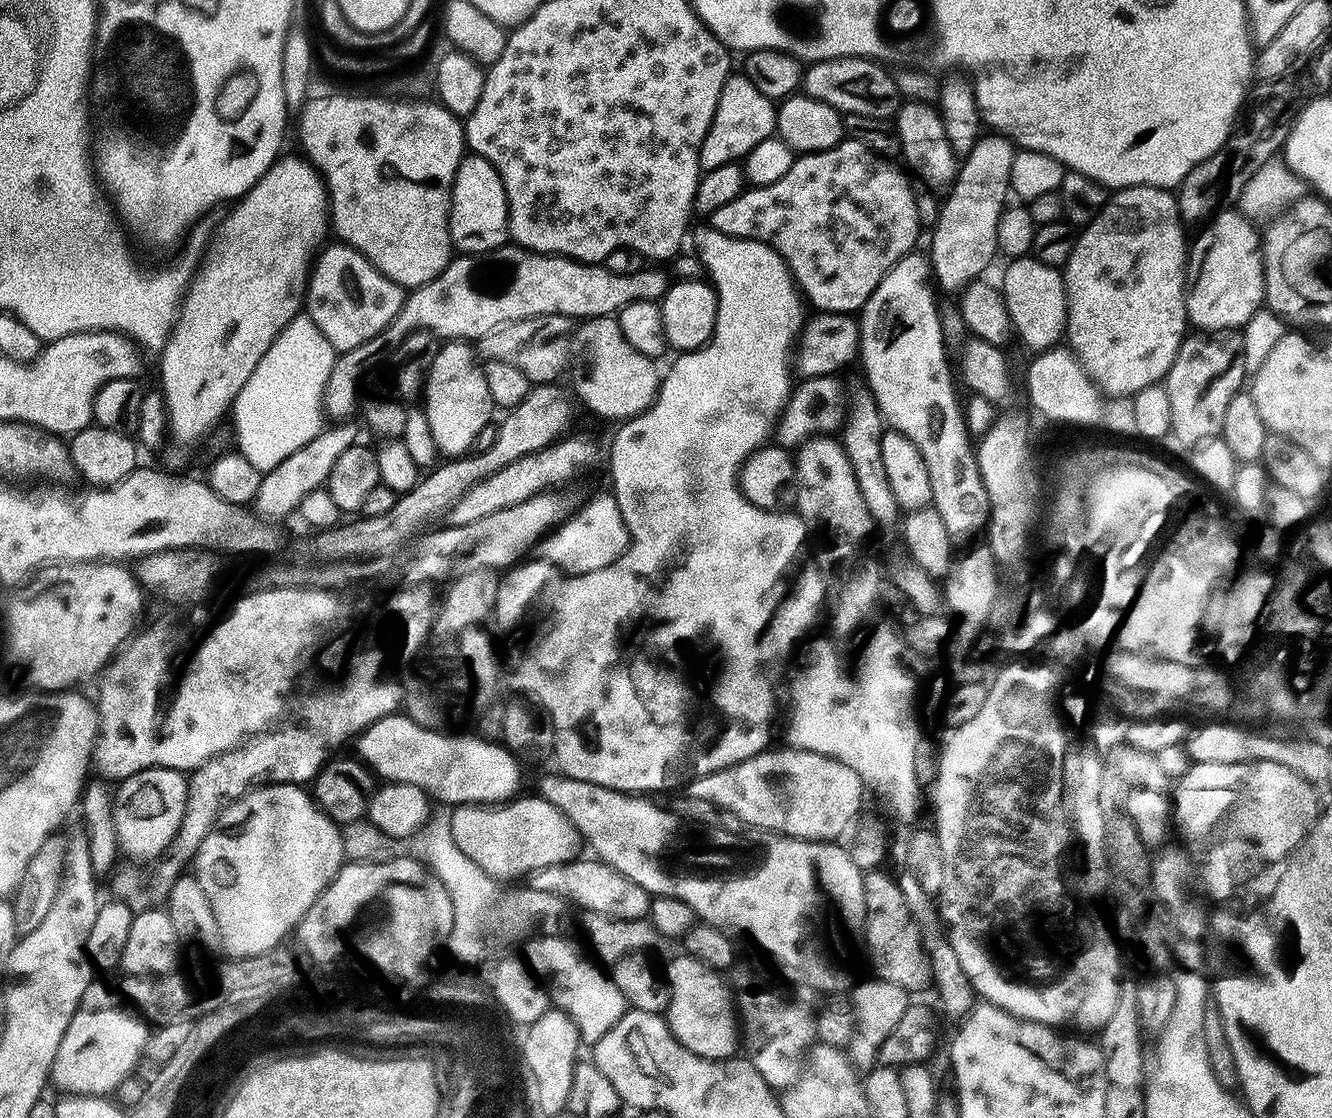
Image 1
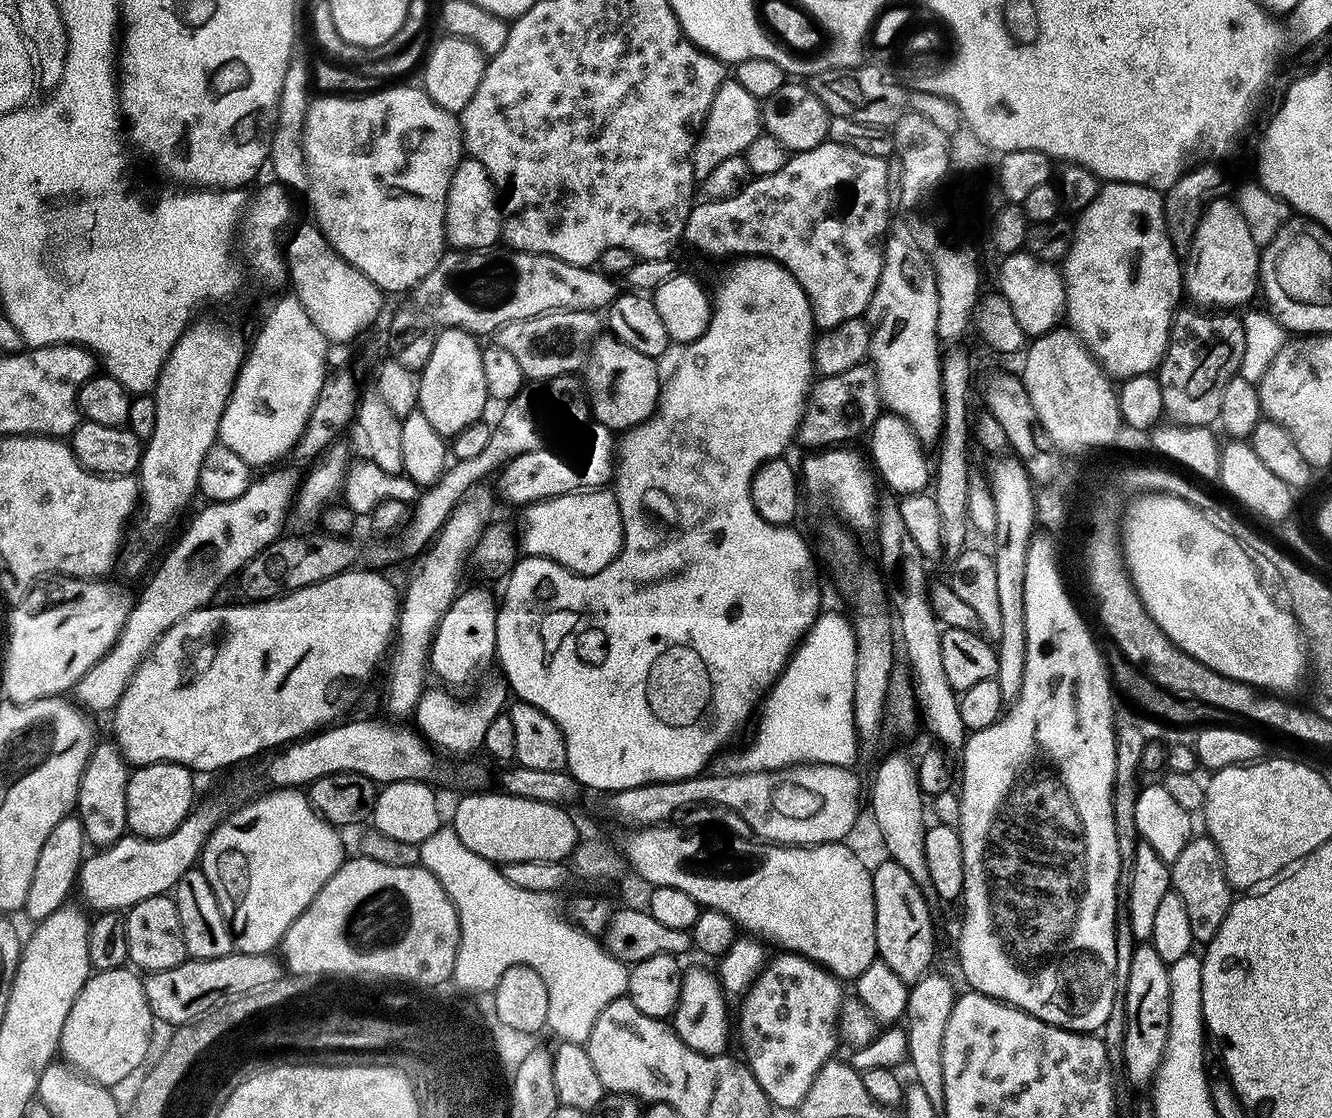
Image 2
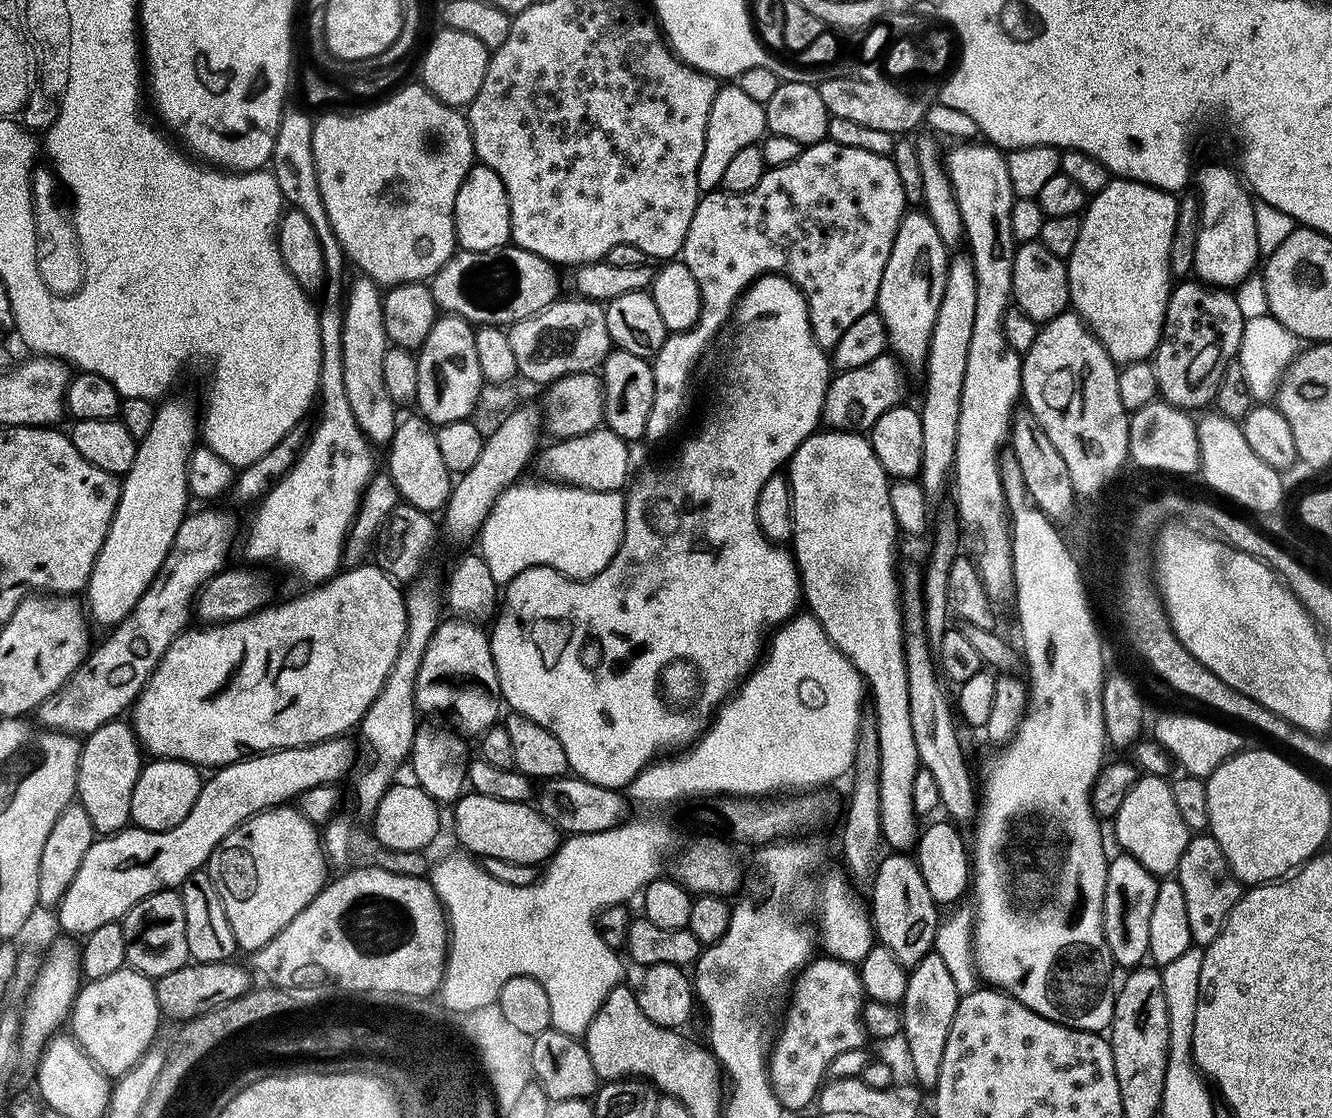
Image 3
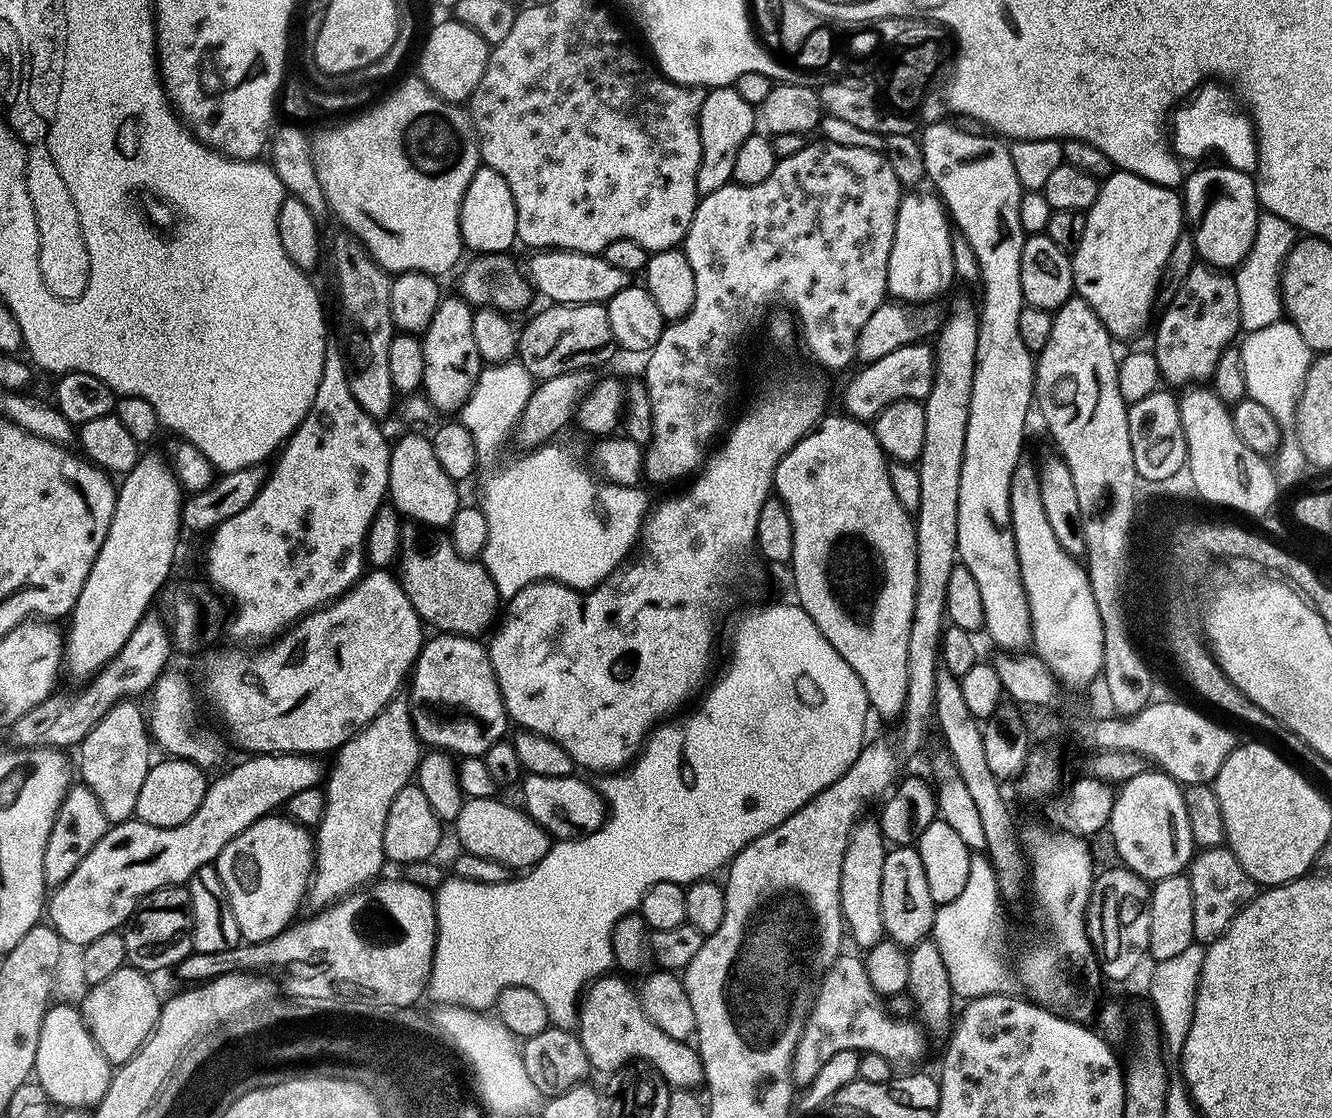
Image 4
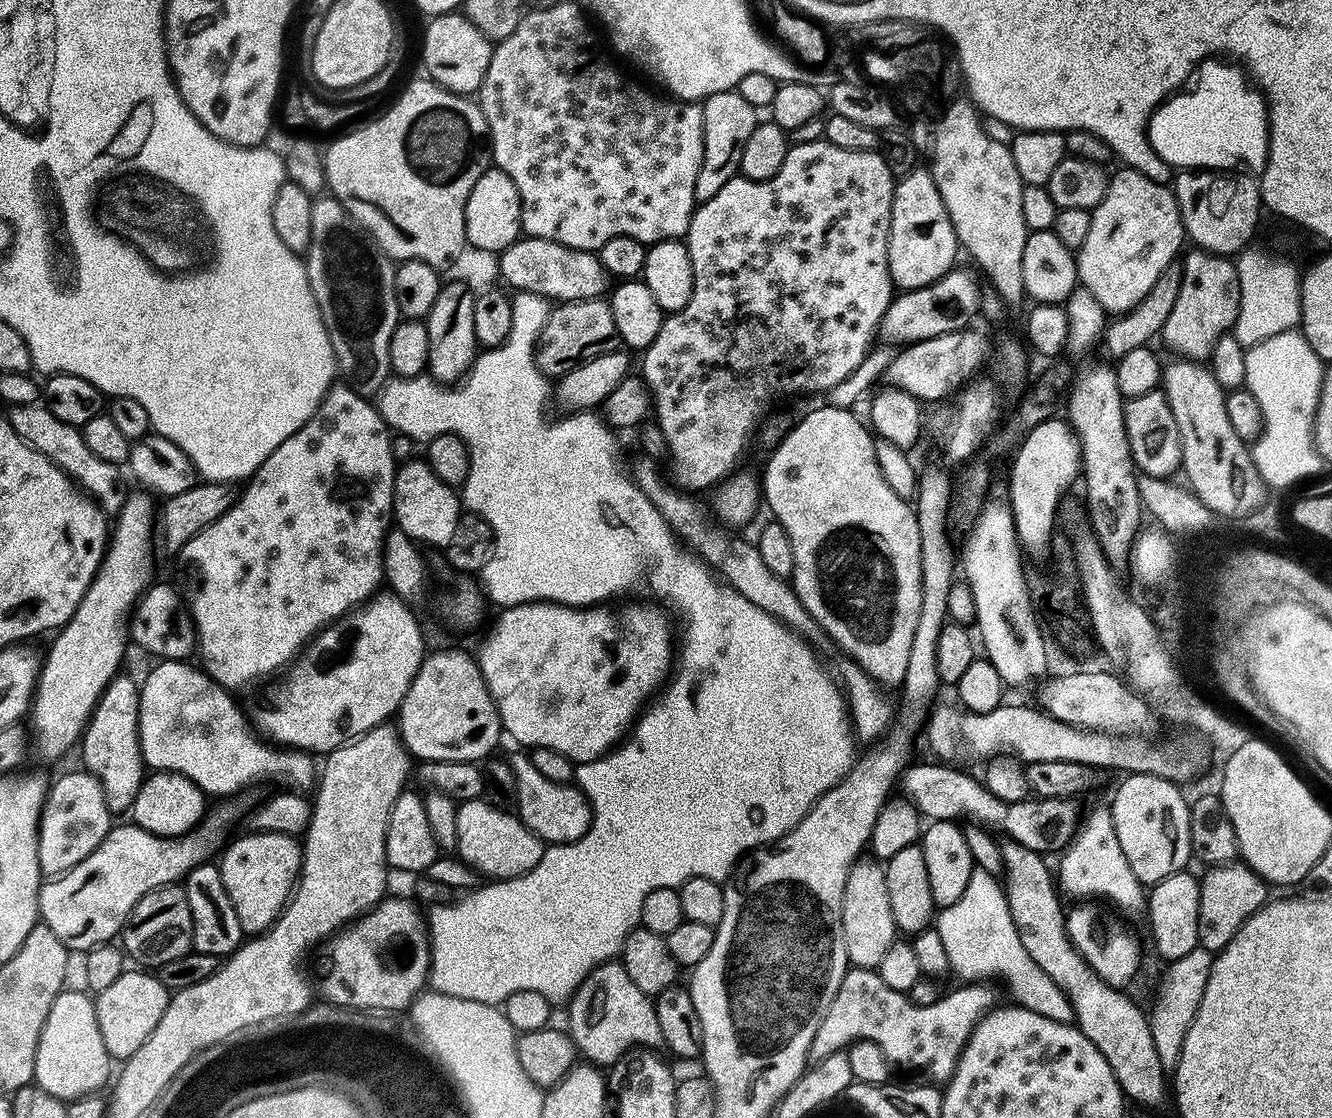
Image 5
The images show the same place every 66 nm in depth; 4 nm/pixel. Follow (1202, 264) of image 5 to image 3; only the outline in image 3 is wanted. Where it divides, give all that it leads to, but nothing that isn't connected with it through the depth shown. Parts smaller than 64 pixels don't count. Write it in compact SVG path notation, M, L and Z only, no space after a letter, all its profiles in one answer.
M1188 278L1177 283L1168 294L1164 329L1150 360L1154 378L1158 378L1159 399L1165 400L1167 404L1173 404L1176 408L1182 408L1189 414L1195 413L1195 408L1211 405L1216 399L1229 364L1239 357L1244 322L1242 310L1238 310L1235 291L1217 288L1214 284L1206 284L1196 278Z

